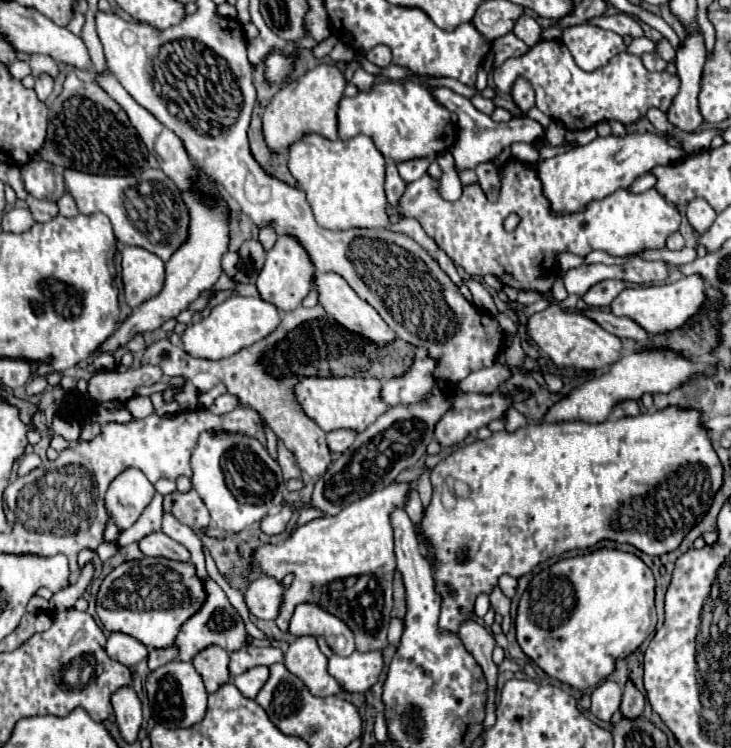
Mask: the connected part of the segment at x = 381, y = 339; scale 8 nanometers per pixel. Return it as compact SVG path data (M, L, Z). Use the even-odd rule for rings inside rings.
M314 273L314 279L312 279L312 283L314 283L314 289L316 289L316 293L318 293L318 303L326 309L326 313L332 317L332 319L336 319L342 327L346 327L346 329L350 329L350 331L354 331L354 333L360 333L360 335L364 335L364 337L368 337L370 341L374 341L374 343L378 343L378 345L386 345L386 343L390 343L396 335L394 335L394 331L382 321L382 317L378 315L378 311L372 307L372 305L368 305L364 299L360 299L356 293L354 293L354 289L344 281L344 277L342 275L338 275L338 273Z

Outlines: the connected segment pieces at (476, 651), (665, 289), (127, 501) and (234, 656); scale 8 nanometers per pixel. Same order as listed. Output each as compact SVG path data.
M472 617L466 619L466 623L462 623L462 627L458 627L458 637L464 643L466 651L470 651L474 655L474 659L480 663L480 667L484 669L486 681L488 681L488 709L486 709L486 719L484 719L484 727L488 729L494 723L494 687L496 687L496 673L498 667L492 661L492 649L494 649L494 637L492 633L484 627L478 625Z
M690 275L690 277L682 277L680 281L674 281L674 283L624 289L612 301L610 309L614 315L624 315L624 317L634 319L650 335L658 335L658 333L668 333L668 331L680 329L690 317L694 317L702 309L704 301L706 301L704 279L700 275Z
M126 469L110 483L104 503L118 531L124 531L138 521L154 493L154 485L138 469Z
M246 645L240 651L230 653L230 673L236 677L252 667L258 667L258 665L270 667L272 663L282 661L282 659L284 659L284 651L280 647L262 649L256 645Z

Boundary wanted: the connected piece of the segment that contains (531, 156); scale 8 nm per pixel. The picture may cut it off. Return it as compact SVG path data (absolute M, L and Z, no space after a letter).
M514 143L510 147L510 151L522 163L534 163L534 161L538 161L538 149L534 145L530 145L530 143Z

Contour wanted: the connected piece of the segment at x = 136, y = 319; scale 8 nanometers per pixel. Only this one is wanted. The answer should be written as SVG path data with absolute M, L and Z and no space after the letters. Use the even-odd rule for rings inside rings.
M182 193L182 197L190 209L188 241L166 263L164 289L154 299L148 299L140 307L136 307L132 311L132 315L118 327L118 331L100 347L100 353L96 355L96 371L112 371L114 369L114 351L118 347L126 345L134 335L154 331L164 321L174 319L182 309L186 309L192 301L196 301L202 291L210 289L222 275L220 261L222 261L222 255L228 251L228 231L230 231L228 203L218 201L212 207L206 207L192 193Z

